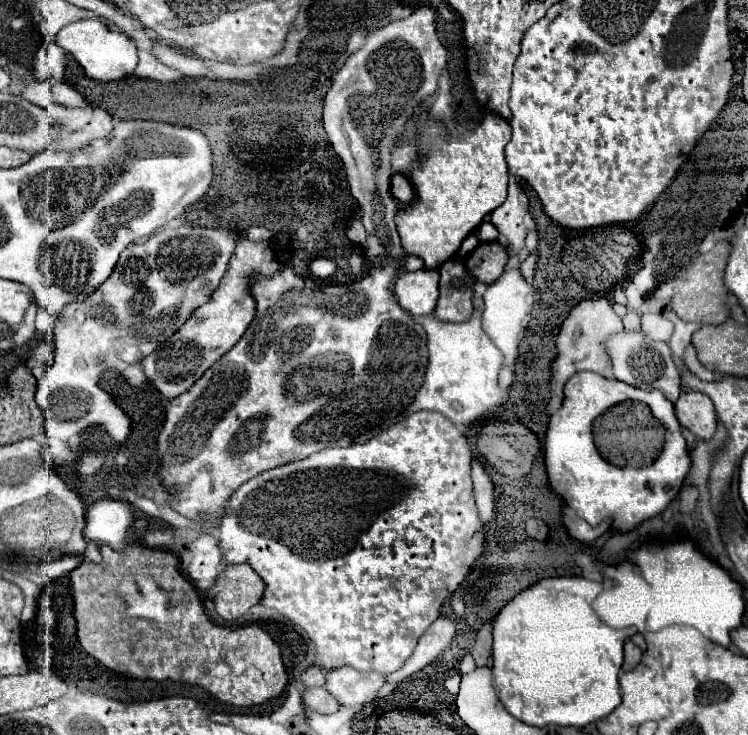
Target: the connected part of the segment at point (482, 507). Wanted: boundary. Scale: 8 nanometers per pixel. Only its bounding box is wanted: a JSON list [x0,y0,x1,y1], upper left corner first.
[471,459,495,525]

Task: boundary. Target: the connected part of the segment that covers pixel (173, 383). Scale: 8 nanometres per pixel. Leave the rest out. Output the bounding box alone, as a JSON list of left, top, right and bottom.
[141,235,279,397]

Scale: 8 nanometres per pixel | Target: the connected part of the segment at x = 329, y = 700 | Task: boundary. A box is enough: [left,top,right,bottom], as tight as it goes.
[303,687,339,713]

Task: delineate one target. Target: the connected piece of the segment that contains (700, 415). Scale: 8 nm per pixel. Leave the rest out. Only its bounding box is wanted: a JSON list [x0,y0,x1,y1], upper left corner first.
[675,391,717,439]

